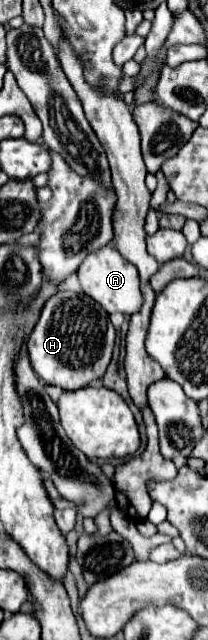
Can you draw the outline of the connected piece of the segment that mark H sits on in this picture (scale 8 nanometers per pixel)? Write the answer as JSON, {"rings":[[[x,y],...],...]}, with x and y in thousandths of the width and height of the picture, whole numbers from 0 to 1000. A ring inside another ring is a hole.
{"rings":[[[284,453],[216,472],[197,497],[130,531],[130,553],[168,584],[226,600],[293,603],[303,609],[380,609],[505,584],[543,538],[553,513],[524,491],[418,459]]]}

